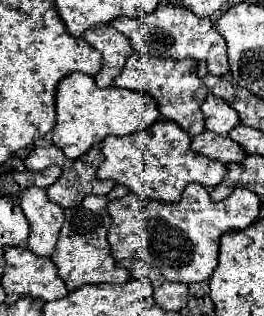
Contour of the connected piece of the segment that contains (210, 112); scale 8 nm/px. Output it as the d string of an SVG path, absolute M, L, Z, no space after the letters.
M211 93L207 95L205 103L201 105L201 111L205 115L205 127L219 135L227 135L239 123L237 113L225 101L217 99Z

